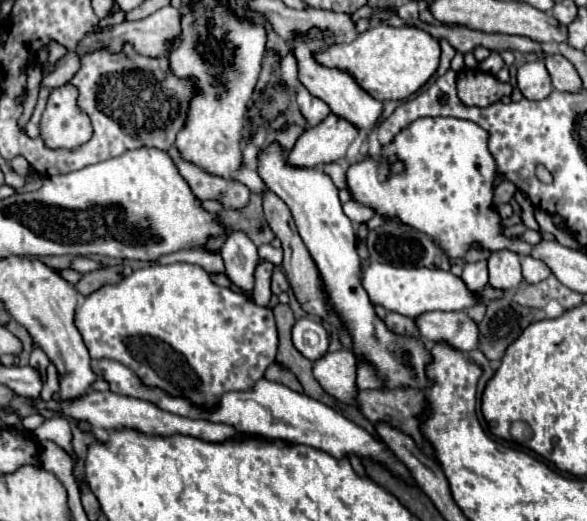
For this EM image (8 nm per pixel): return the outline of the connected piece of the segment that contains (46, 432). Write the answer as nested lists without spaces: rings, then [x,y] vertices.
[[[56,414],[48,422],[44,422],[40,428],[36,428],[34,438],[38,442],[50,440],[62,446],[66,452],[70,452],[70,440],[72,440],[71,427],[62,414]]]

